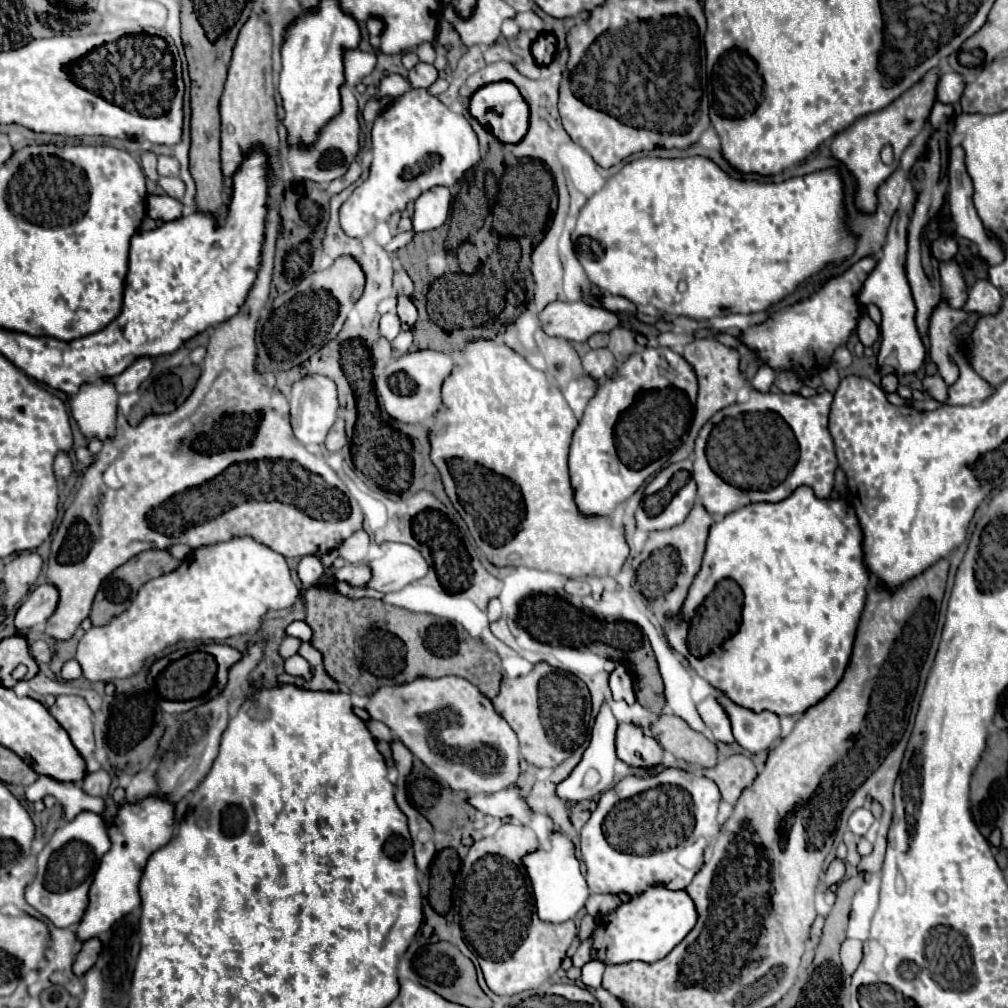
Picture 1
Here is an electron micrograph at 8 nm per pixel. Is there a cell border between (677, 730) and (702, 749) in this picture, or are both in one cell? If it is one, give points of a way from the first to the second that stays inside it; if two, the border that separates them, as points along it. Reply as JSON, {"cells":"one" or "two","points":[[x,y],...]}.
{"cells":"one","points":[[692,737]]}

